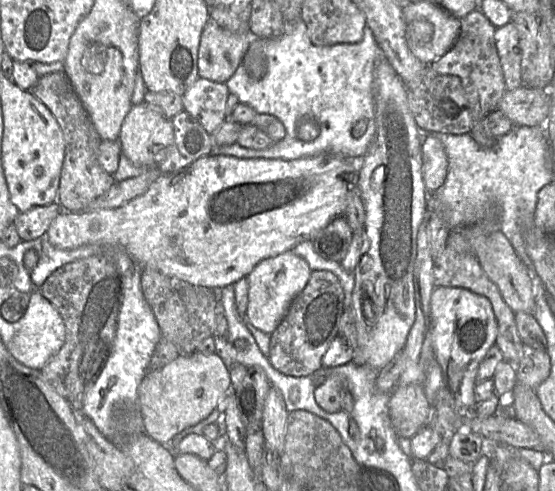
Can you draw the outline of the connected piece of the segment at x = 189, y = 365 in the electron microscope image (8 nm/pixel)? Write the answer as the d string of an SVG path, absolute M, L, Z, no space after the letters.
M216 352L181 355L163 368L147 372L138 387L145 433L168 446L182 430L205 419L230 385L229 369Z

